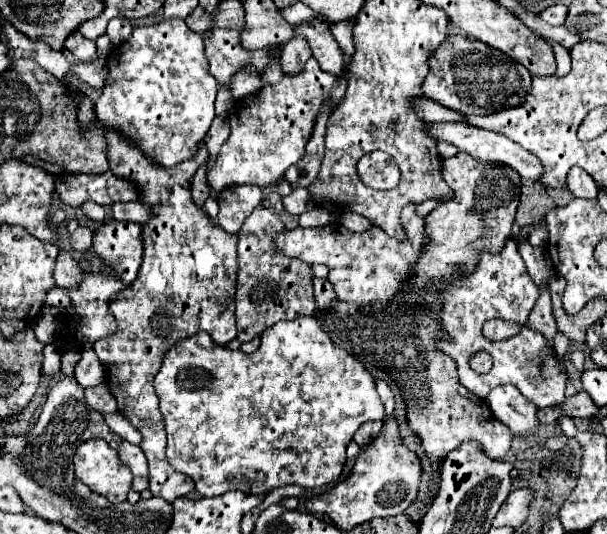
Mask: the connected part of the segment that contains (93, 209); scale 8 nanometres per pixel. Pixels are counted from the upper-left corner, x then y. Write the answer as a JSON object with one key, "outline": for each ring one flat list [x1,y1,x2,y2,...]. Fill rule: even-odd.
{"outline":[[85,201,85,203,81,205,81,211,83,211,85,217,89,217,89,219,93,219,93,221,97,221,97,223,103,221,103,217,105,217,103,207,97,205,97,203,93,203,93,201]]}

